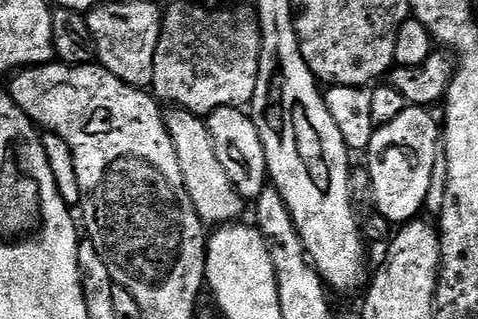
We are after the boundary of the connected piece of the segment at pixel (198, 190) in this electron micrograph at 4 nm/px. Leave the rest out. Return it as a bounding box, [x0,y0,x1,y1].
[164,106,247,226]

